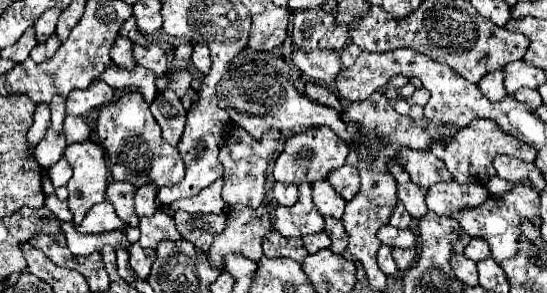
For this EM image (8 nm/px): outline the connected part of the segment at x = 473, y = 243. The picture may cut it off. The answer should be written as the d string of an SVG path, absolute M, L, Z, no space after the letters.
M470 239L468 247L464 249L464 255L472 261L484 261L490 257L490 249L488 249L488 243L484 239Z

